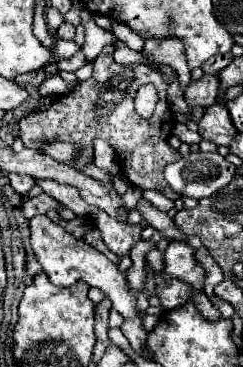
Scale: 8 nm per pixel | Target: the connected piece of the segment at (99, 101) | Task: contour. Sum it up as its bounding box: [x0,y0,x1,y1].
[20,47,180,199]

